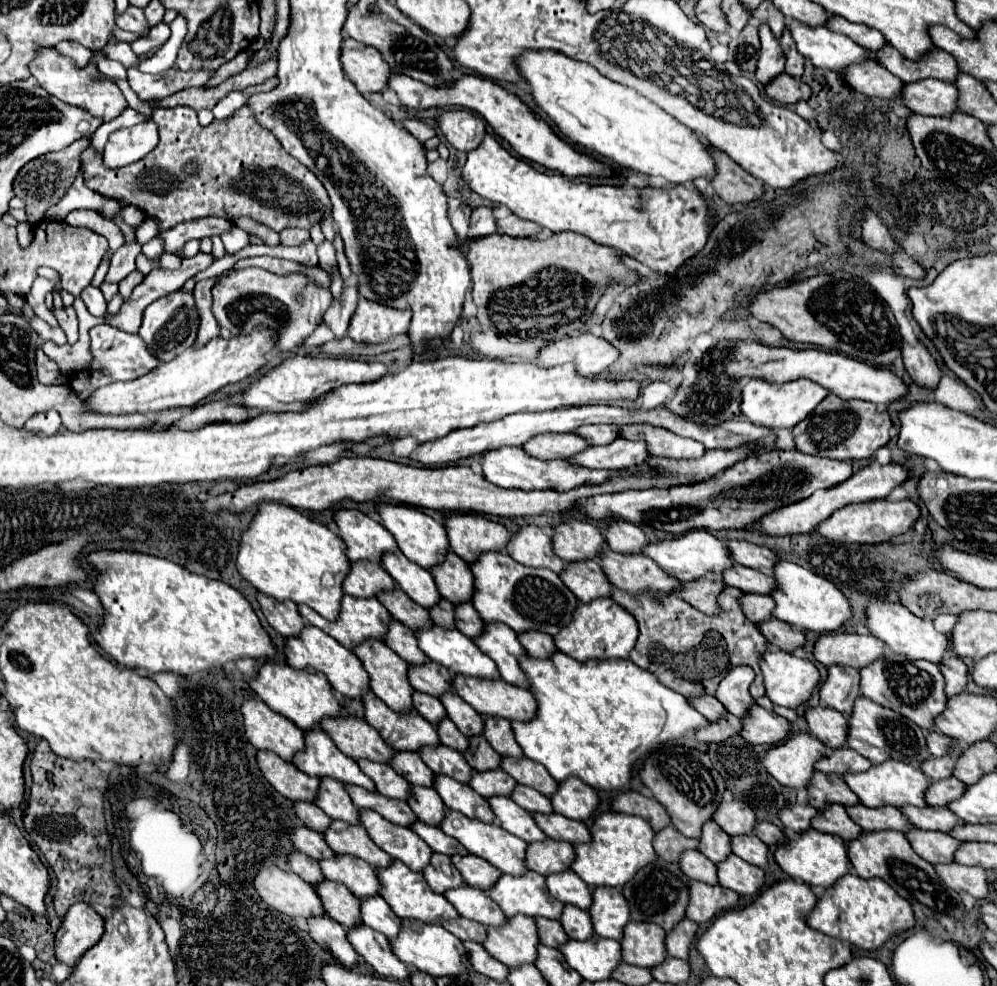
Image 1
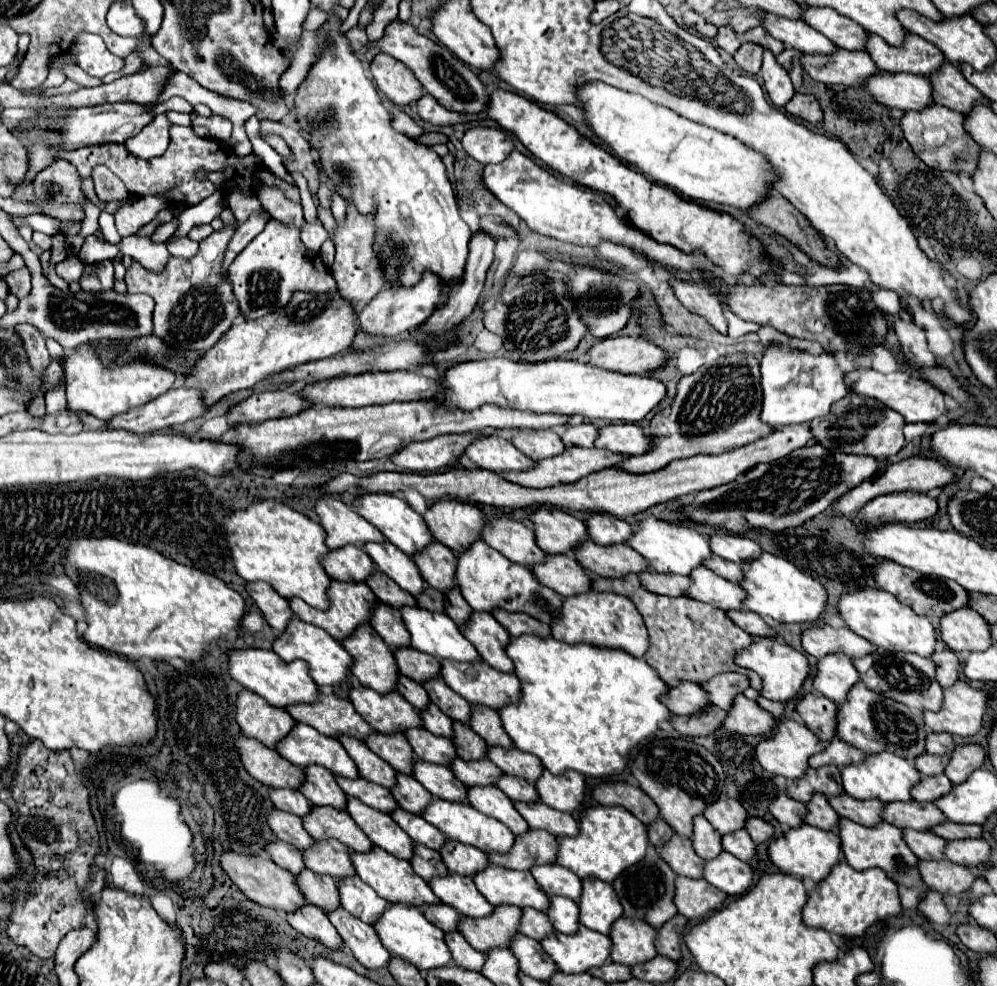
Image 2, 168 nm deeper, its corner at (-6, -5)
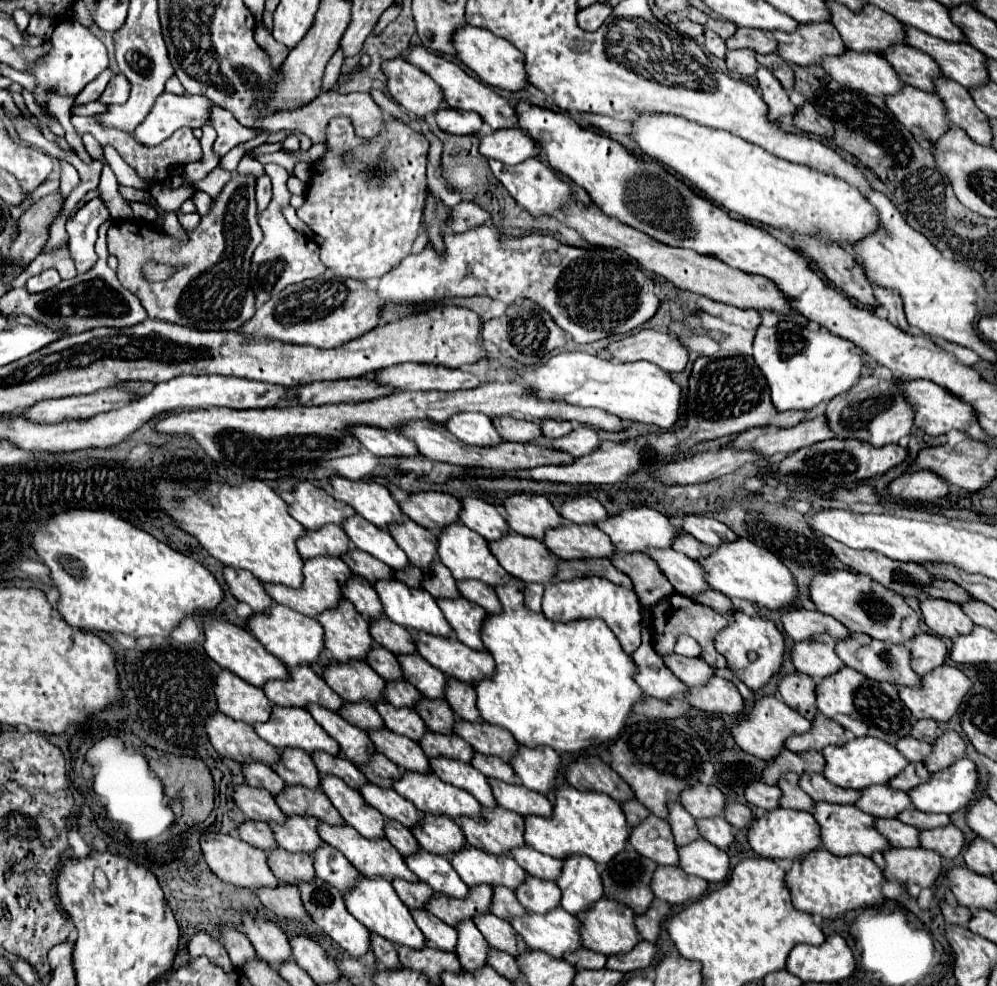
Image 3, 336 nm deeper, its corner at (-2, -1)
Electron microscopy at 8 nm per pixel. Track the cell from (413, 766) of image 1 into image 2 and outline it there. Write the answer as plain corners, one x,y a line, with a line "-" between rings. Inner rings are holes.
372,731
366,745
378,755
382,757
386,763
390,763
398,773
404,775
412,775
414,763
416,763
416,755
410,749
410,743
406,741
406,737
402,733
396,735
380,735
378,731

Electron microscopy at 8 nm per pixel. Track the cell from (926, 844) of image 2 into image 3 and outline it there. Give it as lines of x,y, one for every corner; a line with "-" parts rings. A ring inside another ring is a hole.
876,819
874,829
880,831
880,835
886,837
886,841
892,847
916,847
918,845
918,829
898,819

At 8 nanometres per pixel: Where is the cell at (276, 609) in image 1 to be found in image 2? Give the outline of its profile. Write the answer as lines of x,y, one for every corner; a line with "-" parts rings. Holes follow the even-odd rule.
248,583
246,591
256,601
256,605
260,607
268,625
282,633
294,617
288,601
284,597
276,595
276,591
270,585
264,585
264,583

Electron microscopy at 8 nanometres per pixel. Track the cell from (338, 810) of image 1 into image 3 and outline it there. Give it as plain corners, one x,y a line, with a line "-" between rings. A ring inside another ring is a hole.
284,749
280,757
280,763
272,765
272,769
288,785
304,785
308,789
316,789
320,785
320,773
308,753
302,749

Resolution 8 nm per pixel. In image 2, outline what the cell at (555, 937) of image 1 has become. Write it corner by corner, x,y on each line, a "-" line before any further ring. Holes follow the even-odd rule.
524,909
524,919
522,919
522,925
520,925
520,933
528,935
536,941
542,941
544,937
552,935
554,929
552,929
552,923
548,921
546,913
540,913
536,909

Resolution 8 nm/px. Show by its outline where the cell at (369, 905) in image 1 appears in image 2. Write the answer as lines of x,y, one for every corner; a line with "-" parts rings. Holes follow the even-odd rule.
360,877
340,879
338,889
340,889
342,907
350,915
362,919
364,923
374,925
382,917
384,909
388,907
388,903
382,897
378,897
374,889
370,889
366,883
362,883

